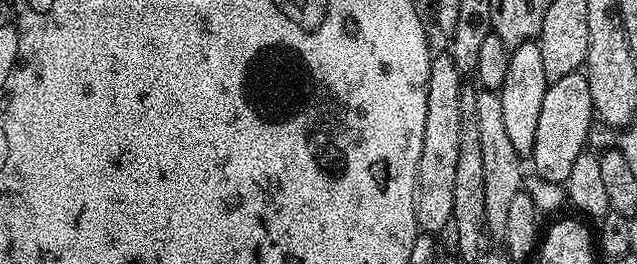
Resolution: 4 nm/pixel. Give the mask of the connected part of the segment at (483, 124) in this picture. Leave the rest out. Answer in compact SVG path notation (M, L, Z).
M477 90L478 142L482 145L484 184L486 184L486 213L484 222L489 232L499 232L506 225L510 201L526 183L526 171L520 168L522 156L506 134L502 101L495 91Z

